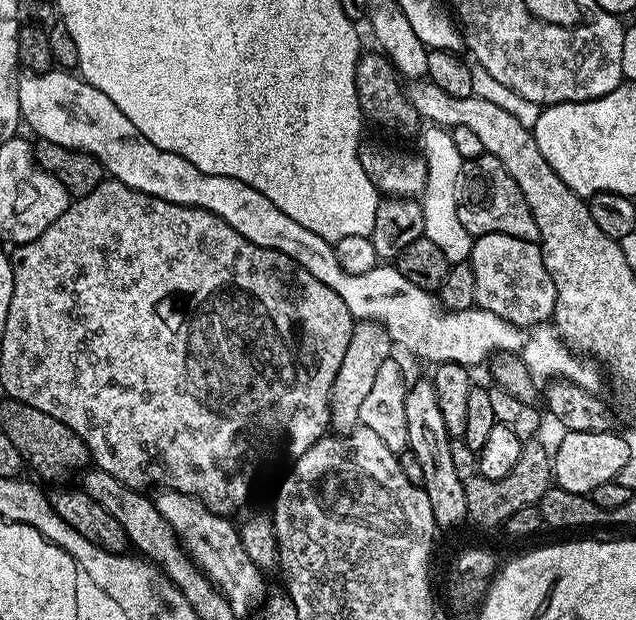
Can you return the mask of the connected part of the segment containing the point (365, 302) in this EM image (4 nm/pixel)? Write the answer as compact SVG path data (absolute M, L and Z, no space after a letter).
M70 70L23 71L18 78L18 89L22 124L30 127L38 140L56 142L56 146L77 152L87 152L102 163L103 169L113 179L124 182L124 186L132 186L132 190L164 198L164 202L216 214L228 222L236 234L244 234L248 242L292 258L292 262L308 270L312 278L320 278L324 286L336 290L336 294L344 298L344 306L348 306L355 321L371 320L385 324L391 341L397 347L399 344L404 351L427 360L430 366L485 365L501 353L513 352L521 355L528 370L532 370L536 378L546 376L569 380L571 384L589 392L603 391L603 373L599 365L590 358L579 359L574 349L559 336L557 328L549 323L537 324L527 331L477 306L449 311L442 307L433 291L413 285L396 266L379 266L364 274L348 274L340 262L336 262L331 241L320 238L320 234L312 234L312 230L288 218L288 214L284 214L280 206L272 206L272 202L268 202L260 190L252 190L252 186L236 178L204 174L204 170L196 170L196 166L192 166L192 162L180 154L152 146L152 142L148 142L148 138L144 138L144 134L140 134L140 130L136 130L136 126L124 118L124 114L120 114L120 106L116 106L108 94L100 94L100 90L82 79L81 75Z

